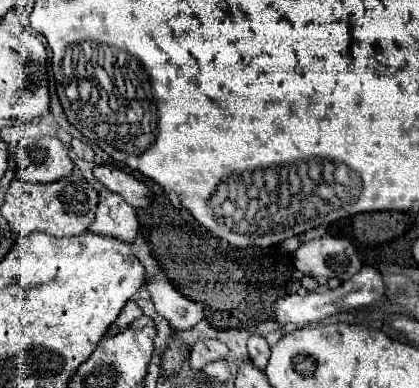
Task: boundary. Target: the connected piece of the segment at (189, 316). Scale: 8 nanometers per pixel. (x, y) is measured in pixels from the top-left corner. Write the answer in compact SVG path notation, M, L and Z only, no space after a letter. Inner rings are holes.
M163 271L145 277L145 287L151 293L151 301L159 315L163 315L175 329L191 329L197 321L203 319L203 307L195 301L185 299L173 289Z

